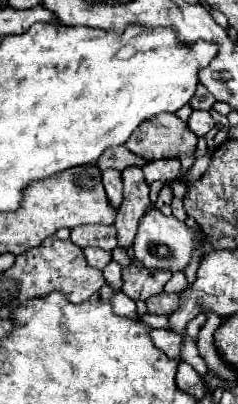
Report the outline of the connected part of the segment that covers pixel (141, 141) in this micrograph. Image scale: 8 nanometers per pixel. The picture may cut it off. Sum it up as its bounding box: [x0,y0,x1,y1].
[125,114,197,172]

